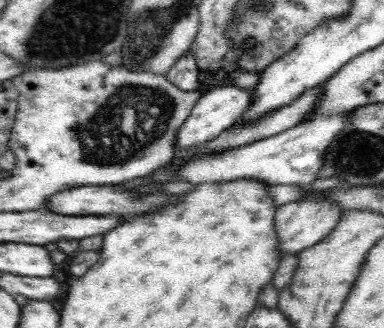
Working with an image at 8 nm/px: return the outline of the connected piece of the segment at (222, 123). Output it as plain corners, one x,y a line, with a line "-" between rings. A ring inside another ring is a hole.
220,86
213,88
202,96
202,99
194,105
192,113
188,115
184,125
180,128
179,136
176,137
175,151
186,147
207,145
214,138
219,137
225,130
235,125
235,121
252,107
255,100
256,90
240,89
235,86

